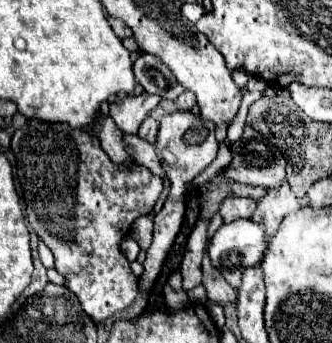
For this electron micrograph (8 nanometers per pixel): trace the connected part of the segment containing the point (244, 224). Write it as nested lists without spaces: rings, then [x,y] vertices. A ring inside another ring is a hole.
[[[235,219],[231,223],[223,223],[215,231],[215,235],[211,239],[211,245],[209,245],[209,255],[211,255],[213,265],[217,269],[221,269],[223,277],[231,283],[231,287],[237,289],[239,283],[241,283],[243,269],[247,269],[251,265],[259,265],[261,257],[265,253],[265,247],[267,247],[267,241],[265,241],[263,223],[255,223],[251,219]]]

